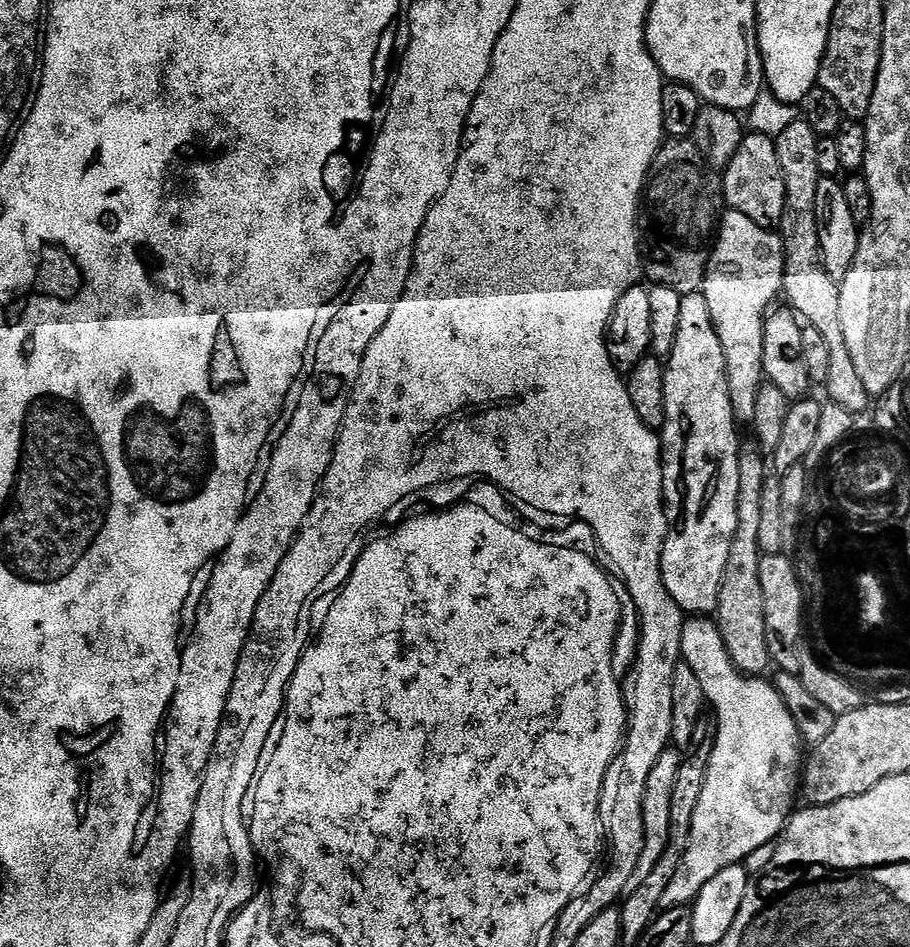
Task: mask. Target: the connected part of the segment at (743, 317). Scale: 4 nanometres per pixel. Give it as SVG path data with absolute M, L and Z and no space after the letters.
M725 211L718 224L708 269L704 271L702 291L710 306L710 318L718 334L718 342L722 342L730 402L741 425L751 425L758 390L766 380L762 362L764 321L777 303L775 300L781 299L783 290L784 241L773 229L750 222L746 214Z

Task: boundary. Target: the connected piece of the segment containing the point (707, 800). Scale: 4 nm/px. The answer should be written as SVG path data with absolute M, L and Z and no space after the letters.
M712 618L685 619L680 643L683 663L694 670L698 682L702 682L704 699L716 711L716 745L708 756L706 786L702 786L702 798L698 798L698 810L694 810L694 822L690 830L690 842L684 855L682 870L674 874L666 894L662 894L665 909L691 905L696 895L722 870L747 861L747 856L764 848L772 839L783 833L793 815L792 795L797 795L802 780L802 756L800 760L801 734L797 720L783 704L776 687L764 678L746 676L739 672L722 642L720 627Z

